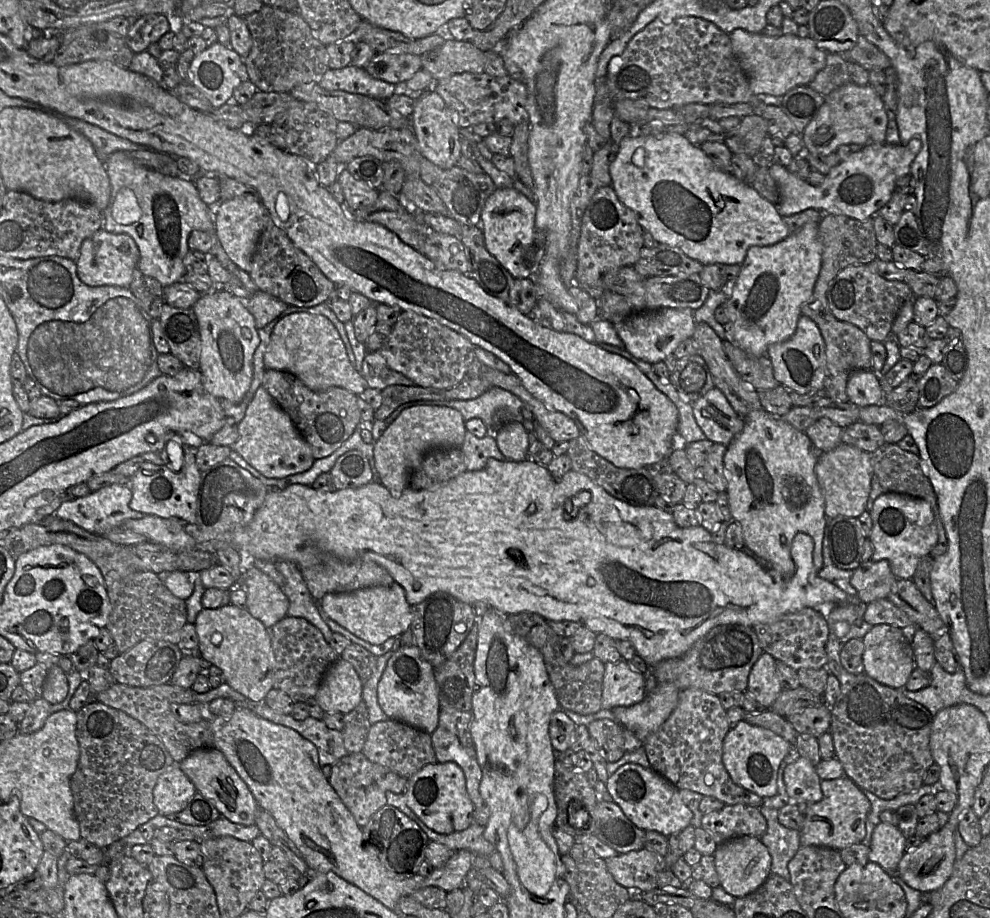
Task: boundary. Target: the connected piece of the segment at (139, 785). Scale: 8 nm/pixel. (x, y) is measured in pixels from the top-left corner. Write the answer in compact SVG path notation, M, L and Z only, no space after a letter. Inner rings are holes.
M94 701L77 711L80 758L70 779L81 837L107 848L159 814L153 789L158 777L177 763L162 741L121 710Z

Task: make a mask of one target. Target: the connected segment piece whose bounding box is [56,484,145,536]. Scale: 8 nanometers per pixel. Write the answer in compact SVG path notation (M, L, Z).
M112 484L90 492L87 496L63 502L56 511L56 517L71 521L92 534L104 536L112 529L121 527L126 520L141 519L145 516L130 508L131 498L132 491L129 486Z

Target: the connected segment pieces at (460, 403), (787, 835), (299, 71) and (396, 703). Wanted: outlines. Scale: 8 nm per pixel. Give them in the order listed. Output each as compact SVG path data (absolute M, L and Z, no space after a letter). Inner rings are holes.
M492 387L472 400L414 400L400 405L384 422L390 425L399 414L412 406L447 406L461 413L464 421L472 418L481 419L490 431L518 421L523 422L520 411L524 402L513 393L500 387Z
M762 805L760 812L767 820L767 830L760 841L771 855L771 874L789 880L788 863L801 847L798 830L782 825L778 820L778 810Z
M264 5L258 12L243 18L252 38L252 47L243 63L248 80L258 91L289 93L299 85L322 80L329 69L326 46L313 35L299 13Z
M415 645L402 646L393 654L378 683L378 703L389 719L404 722L429 734L436 730L440 705L434 669Z

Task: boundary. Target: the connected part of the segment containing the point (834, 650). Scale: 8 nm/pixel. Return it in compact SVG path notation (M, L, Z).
M852 602L836 605L825 618L829 627L826 668L837 677L841 685L856 680L858 674L847 672L841 664L840 651L852 638L863 637L872 629L864 620L866 603Z

